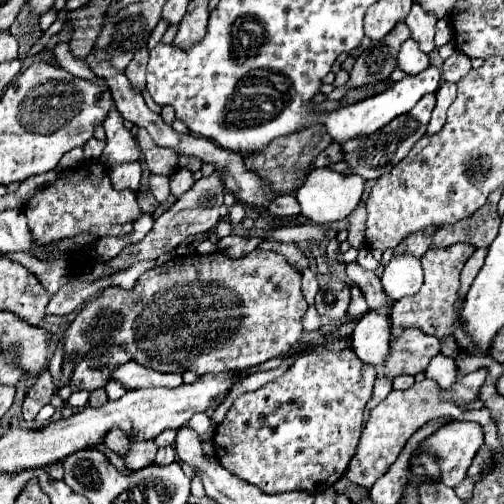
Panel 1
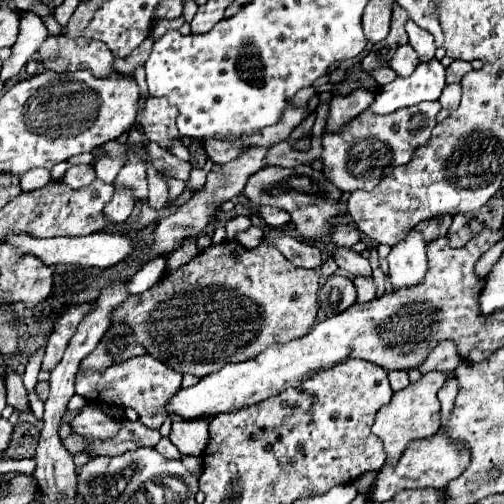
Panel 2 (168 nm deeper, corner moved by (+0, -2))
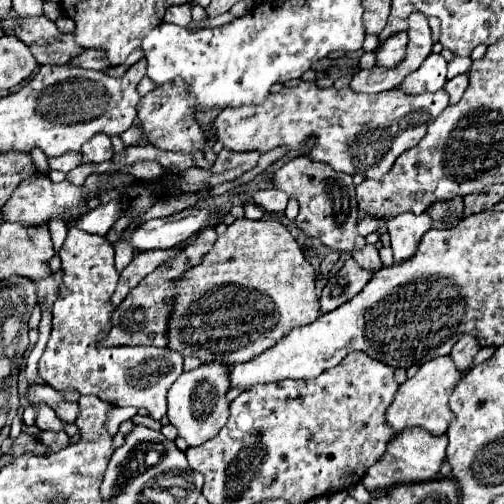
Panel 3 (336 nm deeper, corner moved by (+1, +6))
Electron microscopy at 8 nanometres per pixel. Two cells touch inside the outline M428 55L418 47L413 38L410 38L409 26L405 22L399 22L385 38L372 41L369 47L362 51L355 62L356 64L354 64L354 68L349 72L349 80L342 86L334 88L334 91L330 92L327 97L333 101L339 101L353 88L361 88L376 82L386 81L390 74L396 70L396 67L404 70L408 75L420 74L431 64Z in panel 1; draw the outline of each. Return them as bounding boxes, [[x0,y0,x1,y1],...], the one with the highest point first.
[[328,22,410,100],[397,38,431,75]]

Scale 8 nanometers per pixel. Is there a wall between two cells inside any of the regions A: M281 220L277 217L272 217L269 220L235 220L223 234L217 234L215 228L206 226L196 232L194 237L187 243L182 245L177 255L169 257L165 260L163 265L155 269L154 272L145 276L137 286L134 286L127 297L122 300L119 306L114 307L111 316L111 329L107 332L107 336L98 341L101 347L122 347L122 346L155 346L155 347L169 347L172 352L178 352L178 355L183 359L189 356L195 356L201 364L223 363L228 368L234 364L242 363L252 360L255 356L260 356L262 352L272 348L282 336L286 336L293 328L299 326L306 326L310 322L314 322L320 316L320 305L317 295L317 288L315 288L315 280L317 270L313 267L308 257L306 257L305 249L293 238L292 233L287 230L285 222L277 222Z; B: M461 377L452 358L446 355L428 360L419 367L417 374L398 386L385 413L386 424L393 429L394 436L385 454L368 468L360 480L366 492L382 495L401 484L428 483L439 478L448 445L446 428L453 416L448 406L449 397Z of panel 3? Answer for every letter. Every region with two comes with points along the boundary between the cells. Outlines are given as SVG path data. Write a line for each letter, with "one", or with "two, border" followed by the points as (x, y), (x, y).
A: two, border (217, 234), (200, 261), (189, 267), (170, 285), (172, 298), (165, 321), (167, 345)
B: two, border (445, 434), (434, 434), (422, 427), (409, 426), (394, 435)

